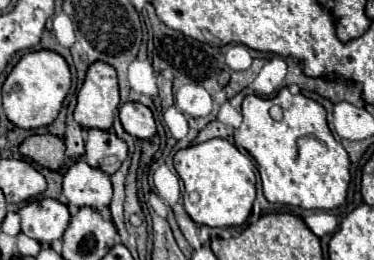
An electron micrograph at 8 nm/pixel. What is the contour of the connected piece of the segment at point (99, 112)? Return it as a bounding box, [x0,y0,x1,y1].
[74,61,120,129]

